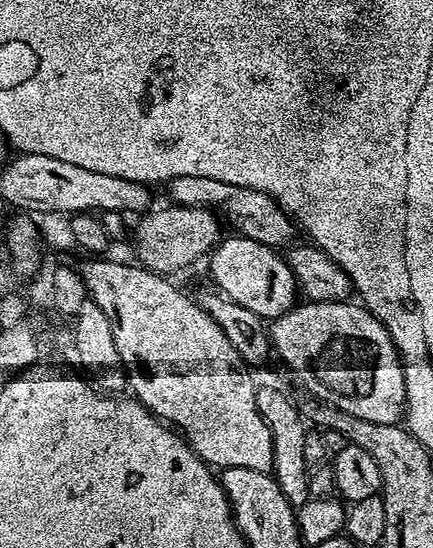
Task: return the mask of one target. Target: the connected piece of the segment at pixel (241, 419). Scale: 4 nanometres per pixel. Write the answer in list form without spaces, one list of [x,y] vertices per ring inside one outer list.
[[[89,258],[87,260],[89,263],[79,265],[78,272],[80,278],[83,279],[87,298],[98,304],[102,309],[102,313],[106,313],[106,318],[110,320],[110,329],[114,333],[114,345],[118,345],[118,357],[126,372],[126,383],[130,391],[132,387],[133,392],[131,391],[131,394],[136,402],[141,403],[151,415],[155,415],[157,419],[164,420],[165,423],[179,431],[188,440],[196,456],[203,459],[209,467],[213,469],[238,467],[271,472],[272,462],[274,461],[274,441],[262,413],[258,413],[258,401],[256,400],[257,380],[252,380],[251,373],[253,374],[253,372],[250,370],[249,364],[245,363],[244,358],[238,353],[238,349],[234,349],[234,345],[230,345],[230,337],[226,337],[226,333],[222,333],[222,329],[218,329],[218,321],[214,321],[214,317],[210,317],[210,313],[203,311],[195,298],[191,299],[190,296],[183,295],[172,284],[173,280],[171,278],[157,275],[156,272],[150,271],[146,267],[139,265],[131,267],[128,263],[115,263],[114,260],[108,258]]]

